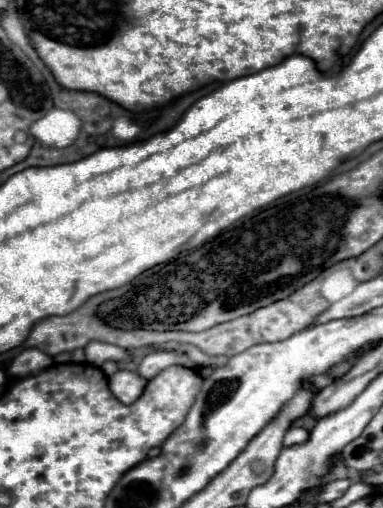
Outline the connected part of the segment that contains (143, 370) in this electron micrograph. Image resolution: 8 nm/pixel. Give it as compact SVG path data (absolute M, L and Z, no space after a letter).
M158 350L158 352L150 352L138 366L138 374L144 380L152 380L156 374L160 374L162 370L170 368L170 366L184 366L184 368L194 368L194 364L190 362L190 358L182 352L172 352L172 350Z

